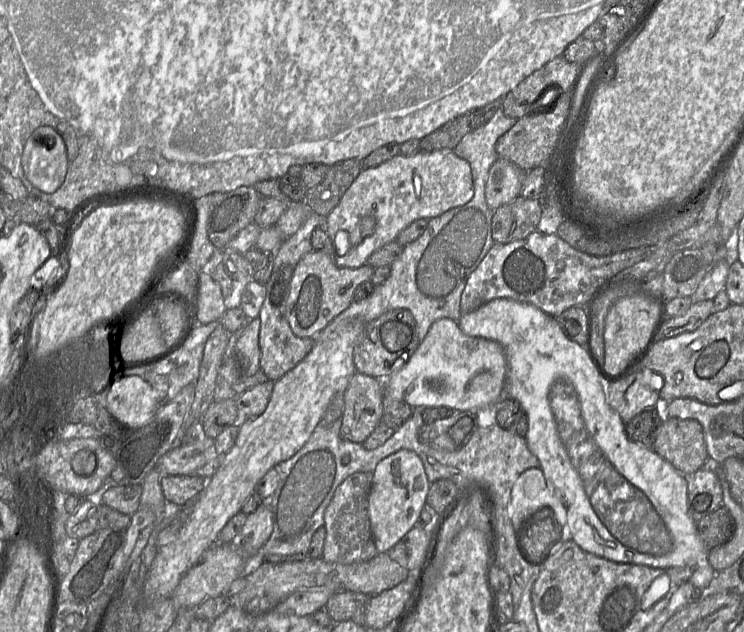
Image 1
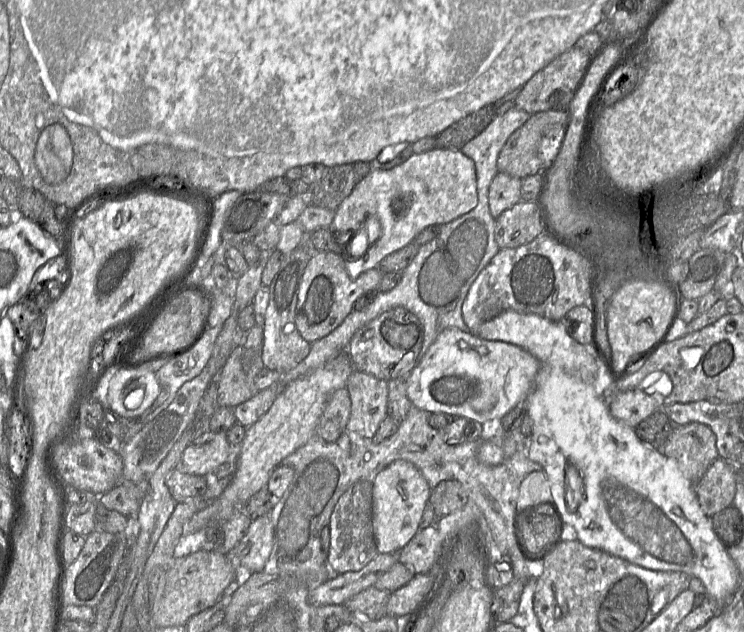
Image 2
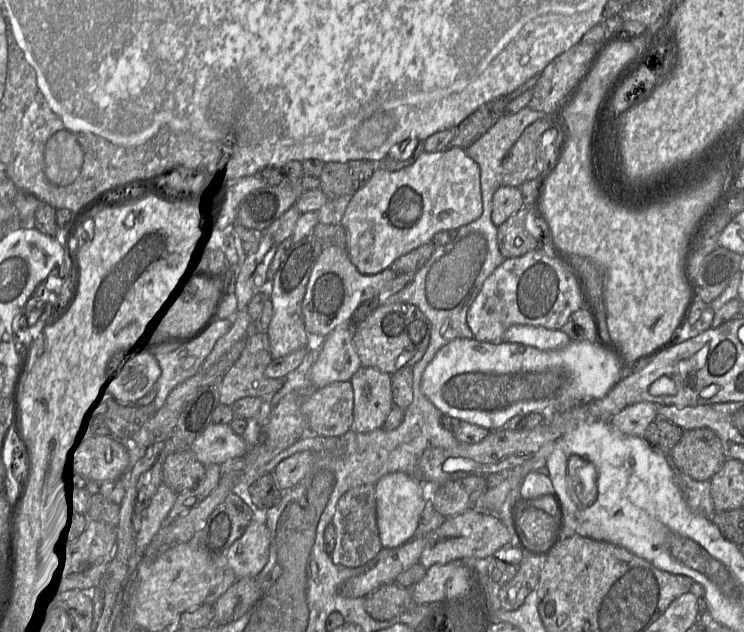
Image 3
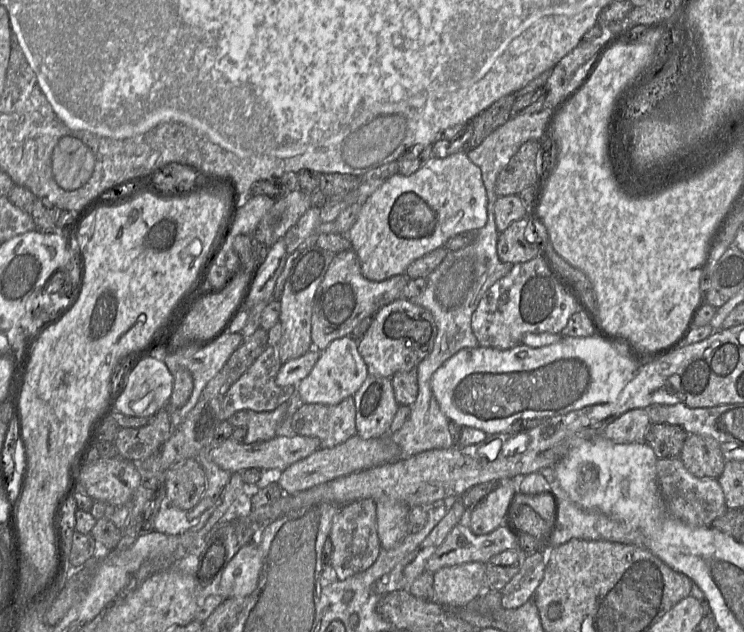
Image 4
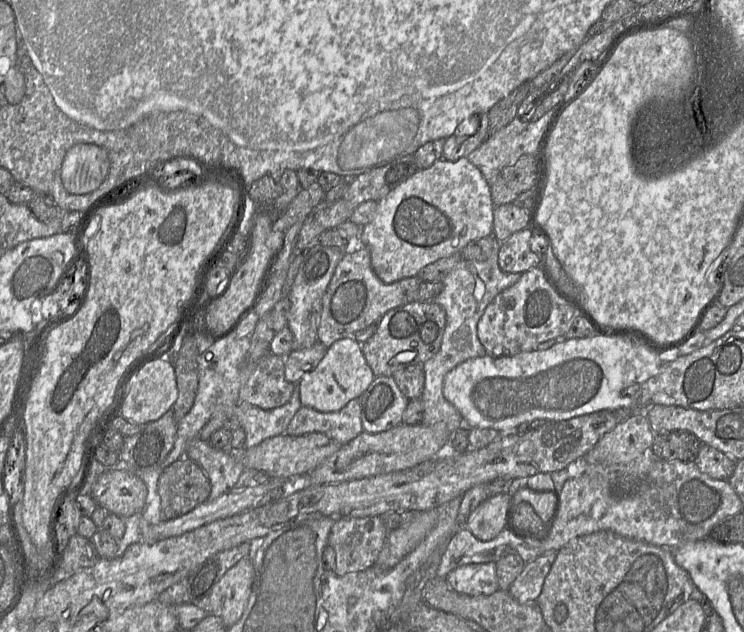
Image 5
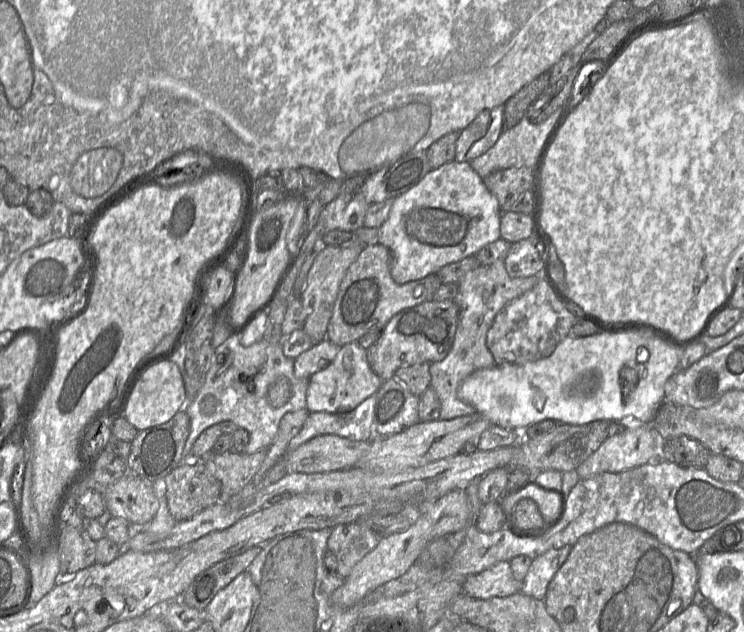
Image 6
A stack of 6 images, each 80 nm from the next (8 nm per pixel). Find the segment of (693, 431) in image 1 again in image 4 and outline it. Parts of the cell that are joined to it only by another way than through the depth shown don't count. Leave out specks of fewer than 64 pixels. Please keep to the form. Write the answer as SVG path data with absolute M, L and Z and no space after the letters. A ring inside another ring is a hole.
M689 434L679 458L698 478L718 479L727 462L715 439L697 434Z

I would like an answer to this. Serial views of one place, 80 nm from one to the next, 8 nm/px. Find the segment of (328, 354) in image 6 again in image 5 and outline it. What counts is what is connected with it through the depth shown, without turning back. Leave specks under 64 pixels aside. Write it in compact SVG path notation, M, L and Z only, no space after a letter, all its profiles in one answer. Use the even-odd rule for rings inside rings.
M317 341L313 346L304 350L293 350L284 359L285 378L298 384L301 378L316 368L327 352L324 344Z

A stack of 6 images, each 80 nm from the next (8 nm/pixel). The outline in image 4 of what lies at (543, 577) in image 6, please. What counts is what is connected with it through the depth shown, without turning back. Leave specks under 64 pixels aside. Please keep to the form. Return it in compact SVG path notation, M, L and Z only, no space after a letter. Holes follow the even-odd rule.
M539 550L524 558L520 571L500 591L503 608L517 609L534 596L543 579L547 553Z

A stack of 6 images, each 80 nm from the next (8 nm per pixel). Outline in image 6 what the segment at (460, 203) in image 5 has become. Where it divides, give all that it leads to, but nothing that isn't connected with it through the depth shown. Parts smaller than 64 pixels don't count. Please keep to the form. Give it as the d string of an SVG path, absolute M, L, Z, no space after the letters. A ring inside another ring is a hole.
M454 160L432 169L418 184L394 199L387 220L378 229L378 244L387 247L392 255L393 280L398 284L419 280L436 274L449 263L474 256L484 246L501 238L502 212L498 199L469 162Z

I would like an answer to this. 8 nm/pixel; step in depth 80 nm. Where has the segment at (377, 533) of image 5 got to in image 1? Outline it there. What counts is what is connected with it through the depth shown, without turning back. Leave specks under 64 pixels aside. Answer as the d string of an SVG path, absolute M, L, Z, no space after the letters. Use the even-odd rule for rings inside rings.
M356 472L348 476L336 489L324 513L324 527L327 534L322 558L325 561L351 564L368 561L378 554L369 518L369 494L372 481L372 473Z

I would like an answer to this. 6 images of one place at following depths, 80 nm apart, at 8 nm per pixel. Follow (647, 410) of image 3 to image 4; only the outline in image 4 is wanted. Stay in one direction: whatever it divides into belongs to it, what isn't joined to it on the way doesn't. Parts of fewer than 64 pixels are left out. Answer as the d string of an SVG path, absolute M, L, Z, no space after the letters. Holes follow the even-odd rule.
M632 409L610 423L604 431L604 437L621 444L644 443L651 424L646 409Z

